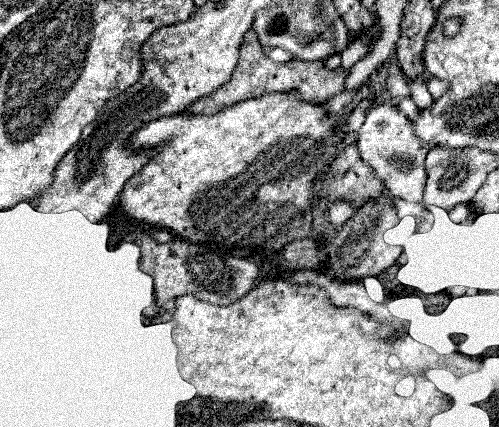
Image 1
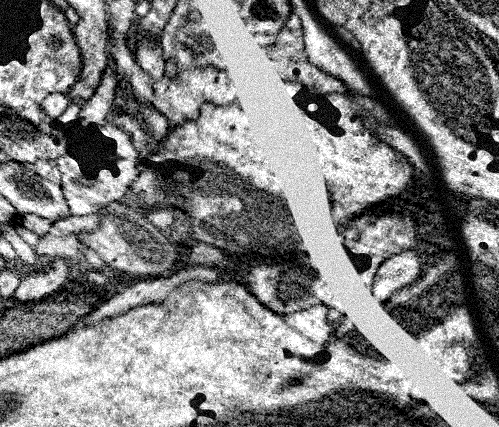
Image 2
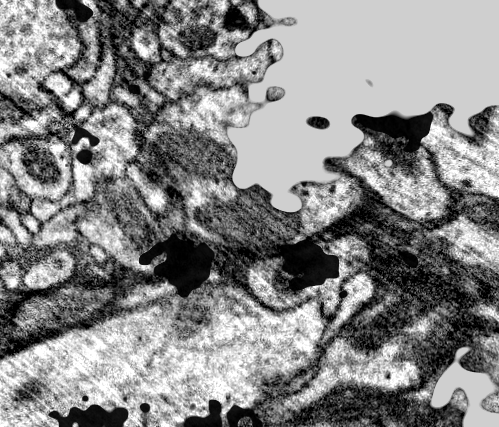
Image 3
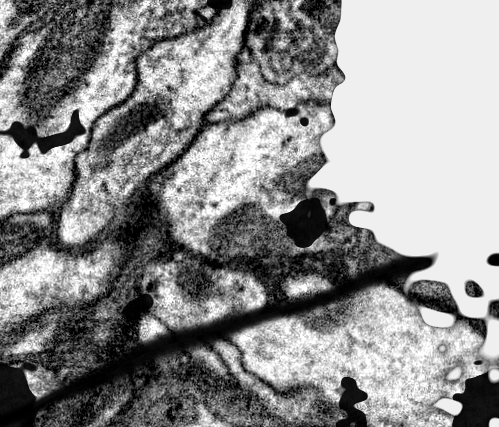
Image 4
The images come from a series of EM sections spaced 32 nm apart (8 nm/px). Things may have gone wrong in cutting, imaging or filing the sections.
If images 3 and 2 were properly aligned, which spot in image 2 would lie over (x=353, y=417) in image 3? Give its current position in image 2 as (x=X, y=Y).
(x=356, y=422)

